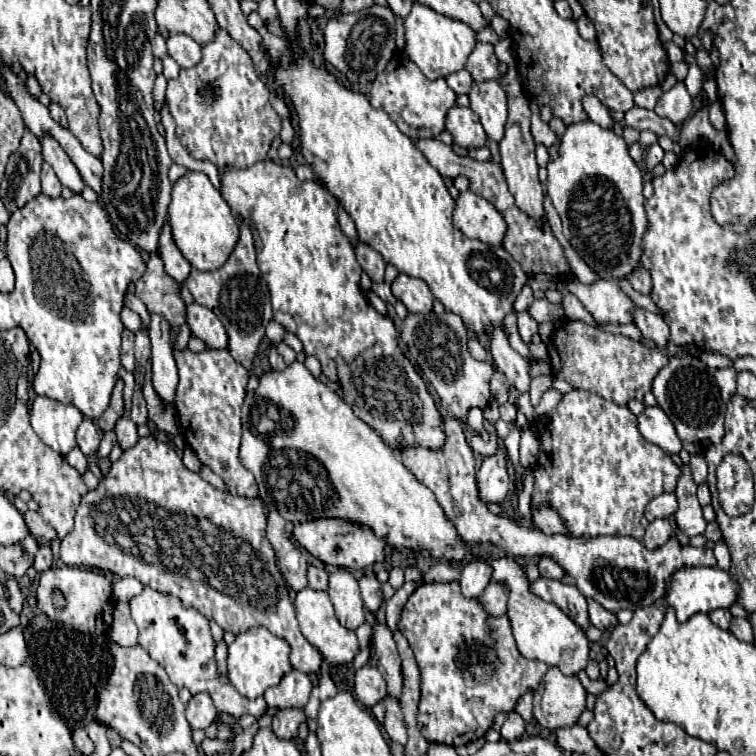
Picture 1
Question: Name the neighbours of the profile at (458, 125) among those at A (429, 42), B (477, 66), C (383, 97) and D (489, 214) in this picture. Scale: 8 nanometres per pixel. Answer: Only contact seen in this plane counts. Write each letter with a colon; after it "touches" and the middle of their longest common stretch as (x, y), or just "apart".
A: apart
B: apart
C: touches (446, 116)
D: apart

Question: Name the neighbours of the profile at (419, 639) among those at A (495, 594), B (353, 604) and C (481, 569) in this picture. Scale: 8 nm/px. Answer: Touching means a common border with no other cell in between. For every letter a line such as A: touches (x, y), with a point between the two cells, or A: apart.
A: touches (487, 611)
B: apart
C: touches (464, 595)

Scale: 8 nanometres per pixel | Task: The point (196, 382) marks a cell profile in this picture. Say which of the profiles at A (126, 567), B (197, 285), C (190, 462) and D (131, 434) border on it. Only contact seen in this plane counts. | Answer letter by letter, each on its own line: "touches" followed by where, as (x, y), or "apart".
A: touches (241, 495)
B: touches (236, 360)
C: touches (195, 453)
D: apart

